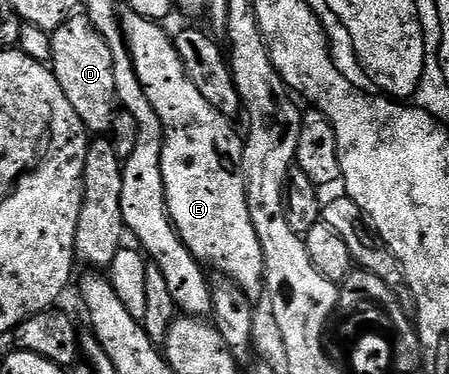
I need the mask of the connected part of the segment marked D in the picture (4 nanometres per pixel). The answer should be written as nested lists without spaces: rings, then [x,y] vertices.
[[[72,16],[64,20],[56,30],[50,31],[51,47],[53,48],[53,56],[49,63],[51,70],[57,76],[57,84],[61,84],[61,92],[65,92],[65,100],[69,100],[69,104],[73,106],[73,112],[77,112],[77,116],[83,121],[84,130],[95,136],[103,136],[108,132],[107,129],[115,122],[115,106],[117,110],[117,99],[115,97],[115,81],[113,80],[113,52],[109,52],[109,44],[101,36],[101,32],[97,32],[97,28],[86,18],[86,16]]]

